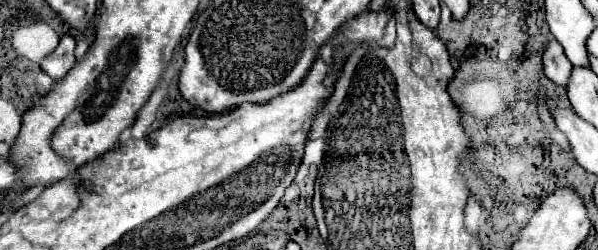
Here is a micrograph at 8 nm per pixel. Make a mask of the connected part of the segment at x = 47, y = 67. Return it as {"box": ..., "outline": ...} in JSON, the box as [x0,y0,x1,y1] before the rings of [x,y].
{"box":[41,35,75,81],"outline":[[[63,35],[57,49],[41,61],[43,71],[49,77],[53,77],[53,81],[59,81],[73,65],[75,65],[75,39],[71,35]]]}

